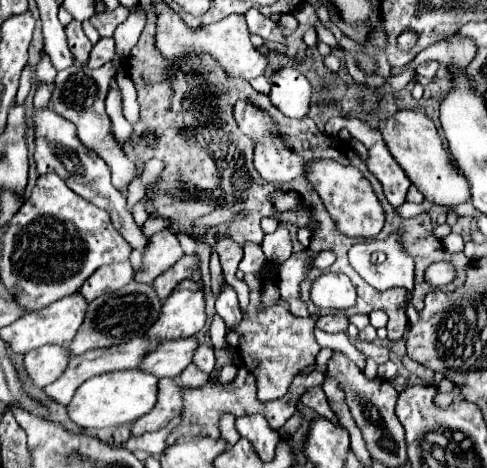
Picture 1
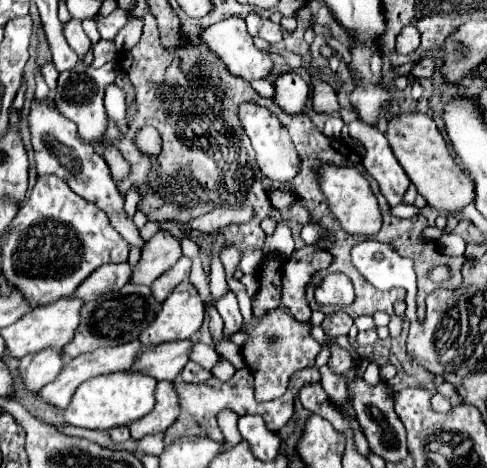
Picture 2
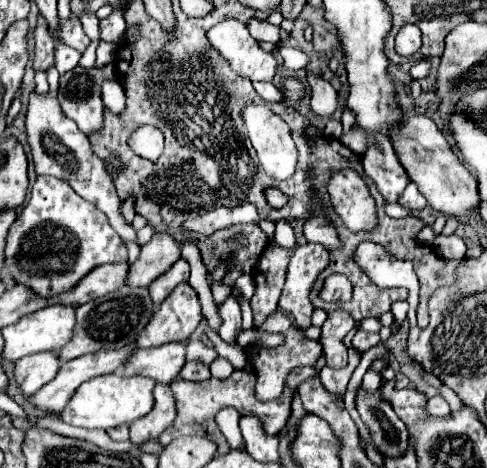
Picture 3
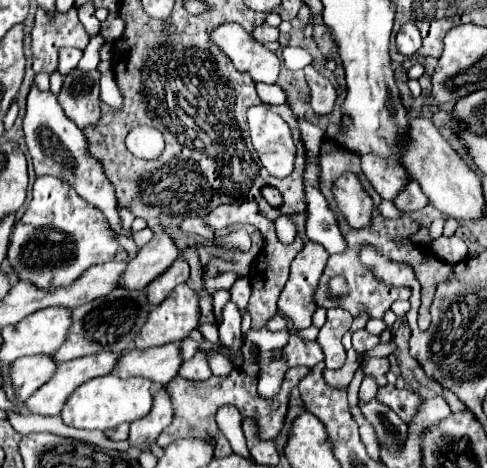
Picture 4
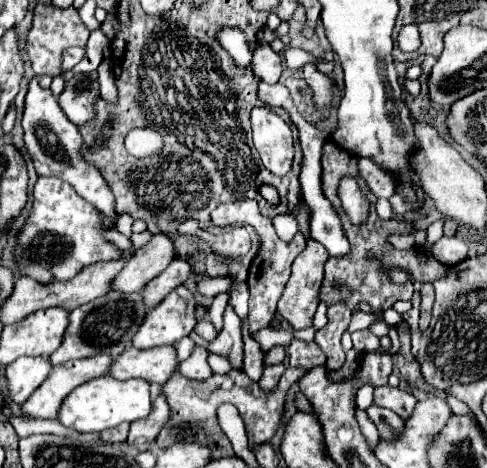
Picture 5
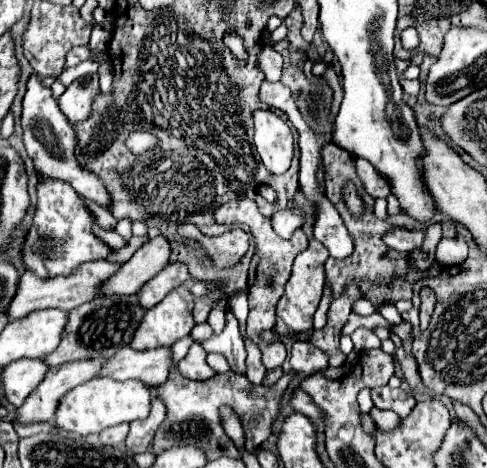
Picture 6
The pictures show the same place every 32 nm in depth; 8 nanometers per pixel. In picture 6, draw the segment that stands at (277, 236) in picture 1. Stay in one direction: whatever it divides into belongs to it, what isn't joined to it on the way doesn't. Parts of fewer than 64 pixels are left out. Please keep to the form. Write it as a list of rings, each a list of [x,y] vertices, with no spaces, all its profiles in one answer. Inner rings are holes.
[[[286,208],[272,216],[272,226],[280,238],[290,238],[302,226],[302,212],[296,208]]]

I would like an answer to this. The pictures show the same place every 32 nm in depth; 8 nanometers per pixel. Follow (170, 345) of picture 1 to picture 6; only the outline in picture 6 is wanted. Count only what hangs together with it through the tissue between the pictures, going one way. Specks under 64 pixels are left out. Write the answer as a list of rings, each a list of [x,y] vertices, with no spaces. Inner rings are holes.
[[[130,346],[122,348],[108,360],[100,376],[112,380],[142,380],[148,386],[160,386],[168,380],[170,368],[176,366],[172,360],[172,348],[154,348],[154,350],[134,350]]]

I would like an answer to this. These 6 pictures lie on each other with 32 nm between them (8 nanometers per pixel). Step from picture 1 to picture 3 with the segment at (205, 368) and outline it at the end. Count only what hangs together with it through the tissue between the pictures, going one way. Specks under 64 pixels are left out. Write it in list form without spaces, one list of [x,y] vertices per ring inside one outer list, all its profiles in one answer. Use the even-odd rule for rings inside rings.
[[[186,340],[188,342],[188,348],[186,348],[186,360],[200,360],[204,362],[206,366],[212,364],[212,360],[218,358],[216,350],[206,346],[204,342],[196,342],[196,340]]]

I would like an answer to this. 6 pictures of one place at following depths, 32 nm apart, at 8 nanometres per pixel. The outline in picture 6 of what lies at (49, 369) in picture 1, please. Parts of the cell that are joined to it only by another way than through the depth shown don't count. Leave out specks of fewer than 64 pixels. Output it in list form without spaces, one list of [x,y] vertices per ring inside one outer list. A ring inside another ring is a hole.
[[[20,358],[8,364],[2,372],[6,398],[14,406],[20,406],[30,396],[30,392],[40,384],[40,380],[44,380],[48,368],[50,366],[44,364],[44,360],[40,358]]]

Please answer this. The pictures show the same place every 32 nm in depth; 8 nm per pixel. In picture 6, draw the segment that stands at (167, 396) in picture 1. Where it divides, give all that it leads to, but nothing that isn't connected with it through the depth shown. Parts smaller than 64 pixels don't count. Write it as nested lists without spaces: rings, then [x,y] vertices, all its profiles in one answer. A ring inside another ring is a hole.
[[[160,398],[152,400],[152,412],[146,420],[136,420],[130,422],[130,432],[126,438],[126,446],[134,452],[146,452],[152,446],[152,436],[156,434],[156,428],[160,428],[160,424],[164,422],[166,416],[166,408],[164,402]]]

